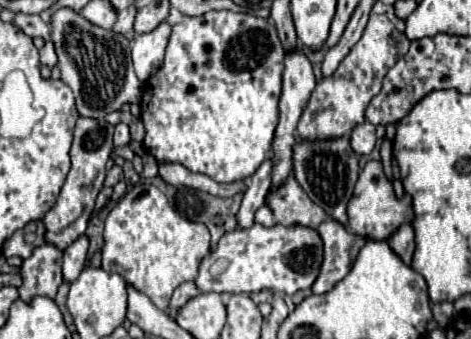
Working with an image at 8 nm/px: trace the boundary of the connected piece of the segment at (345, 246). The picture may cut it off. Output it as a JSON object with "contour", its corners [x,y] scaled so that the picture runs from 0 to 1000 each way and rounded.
{"contour":[[[713,646],[684,652],[675,687],[688,711],[688,776],[684,776],[679,817],[662,841],[662,864],[701,858],[718,829],[726,829],[747,794],[760,740],[777,717],[769,693],[752,693],[735,681],[735,670]]]}

